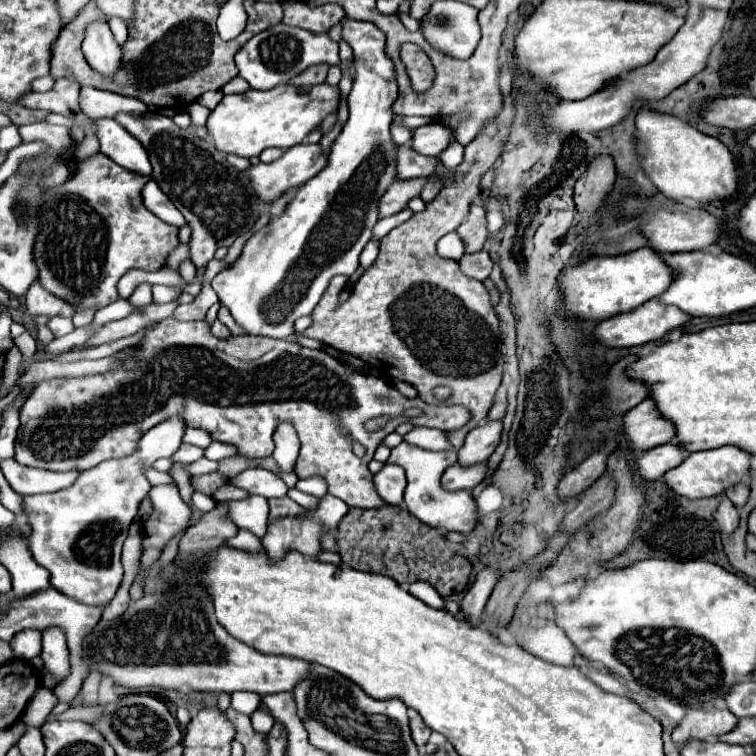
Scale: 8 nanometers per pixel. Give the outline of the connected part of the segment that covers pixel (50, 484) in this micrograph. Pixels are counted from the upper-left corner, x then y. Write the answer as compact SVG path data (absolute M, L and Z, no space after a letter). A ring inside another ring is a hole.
M13 458L11 462L3 462L1 470L9 486L21 496L59 492L63 488L69 488L79 478L79 472L49 472L49 470L19 466Z

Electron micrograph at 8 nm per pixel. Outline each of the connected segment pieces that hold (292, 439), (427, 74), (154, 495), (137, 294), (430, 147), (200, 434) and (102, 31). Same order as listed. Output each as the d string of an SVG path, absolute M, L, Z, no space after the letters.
M281 422L273 434L273 440L275 440L275 450L273 450L275 462L281 466L281 470L291 472L299 454L299 438L291 422Z
M417 44L401 46L399 54L401 54L403 66L407 70L407 76L411 80L411 88L415 92L429 90L431 84L433 84L433 78L435 78L435 70L433 70L427 54Z
M175 484L153 486L149 498L153 502L155 512L145 522L143 546L163 548L169 538L173 538L179 530L187 526L191 510L187 504L183 504Z
M147 284L139 286L139 288L131 294L129 302L131 302L131 306L135 306L135 308L145 308L147 304L151 304L151 286L147 286Z
M427 124L413 132L411 146L419 154L425 156L439 156L451 142L455 140L455 132L447 124Z
M187 428L185 432L185 438L183 438L187 444L195 444L195 446L201 446L201 448L207 448L209 442L203 442L203 440L213 440L209 432L205 430L197 430L197 428Z
M107 20L87 26L83 40L83 54L89 66L101 76L113 76L121 66L121 46L115 44L115 38L109 30Z

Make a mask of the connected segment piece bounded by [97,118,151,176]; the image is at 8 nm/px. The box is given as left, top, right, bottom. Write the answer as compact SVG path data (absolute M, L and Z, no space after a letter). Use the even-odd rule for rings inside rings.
M103 118L103 122L97 122L97 128L101 154L107 154L115 164L131 172L151 176L151 162L139 140L123 130L113 118Z

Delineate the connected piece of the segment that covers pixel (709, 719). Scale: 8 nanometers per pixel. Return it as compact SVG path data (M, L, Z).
M693 708L673 730L671 738L679 748L683 748L689 740L709 740L715 736L723 736L731 732L731 728L735 726L737 726L737 718L729 710L705 712L705 710Z

